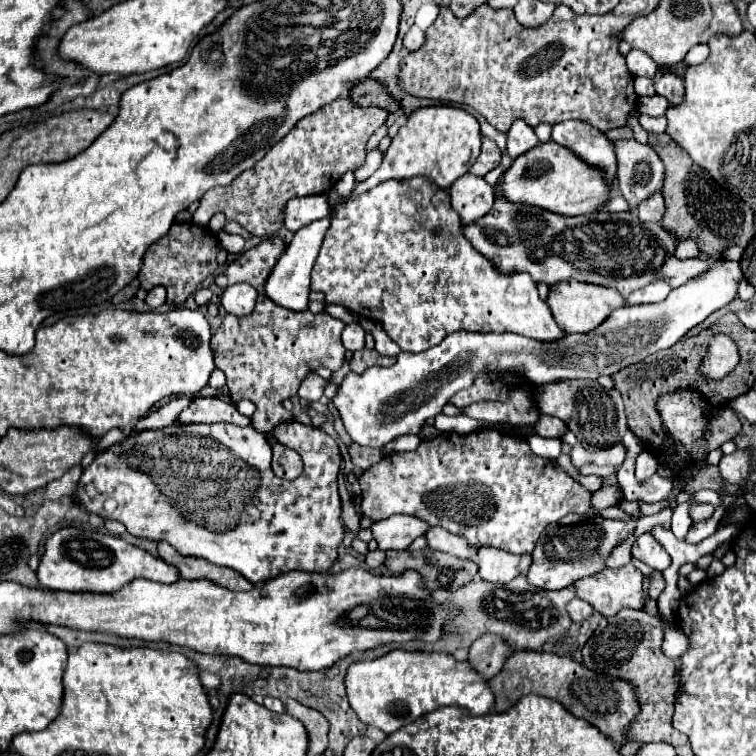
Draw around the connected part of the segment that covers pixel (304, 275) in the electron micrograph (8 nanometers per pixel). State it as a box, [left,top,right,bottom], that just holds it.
[265,217,329,311]

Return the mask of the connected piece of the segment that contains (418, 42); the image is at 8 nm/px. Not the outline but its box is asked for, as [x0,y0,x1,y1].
[403,27,425,51]

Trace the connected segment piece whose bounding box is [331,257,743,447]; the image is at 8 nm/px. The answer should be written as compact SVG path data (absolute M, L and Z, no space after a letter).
M717 257L707 273L701 273L699 277L687 281L685 285L671 289L669 297L659 303L651 305L625 305L621 309L615 309L603 325L599 325L595 331L583 333L583 335L569 335L555 343L541 343L531 341L529 337L521 337L515 333L471 333L471 331L457 331L447 335L439 345L433 349L427 349L423 353L399 353L397 363L393 367L373 366L357 374L350 371L341 381L337 395L331 399L335 409L339 411L343 425L349 433L349 437L365 447L385 447L389 441L393 441L399 435L407 433L419 433L423 429L429 417L435 417L441 413L443 405L449 401L449 397L461 389L467 389L475 375L485 369L501 369L501 371L515 371L517 375L523 375L533 385L545 385L553 383L557 379L599 379L601 375L613 375L623 367L629 367L633 363L641 363L647 355L653 355L661 349L673 347L691 327L703 323L713 311L725 307L737 297L739 281L743 279L739 261L731 261L725 257Z

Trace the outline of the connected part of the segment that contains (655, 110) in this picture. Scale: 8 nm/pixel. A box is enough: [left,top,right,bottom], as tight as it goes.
[637,95,669,117]

